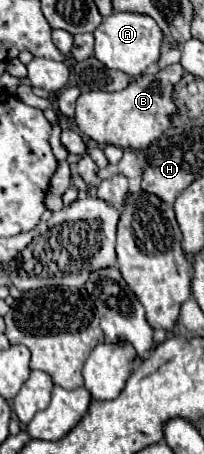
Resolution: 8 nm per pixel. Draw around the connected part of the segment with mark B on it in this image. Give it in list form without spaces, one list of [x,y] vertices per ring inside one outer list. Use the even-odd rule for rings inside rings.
[[[176,63],[168,69],[144,73],[118,93],[104,93],[104,91],[82,93],[76,101],[76,125],[84,135],[88,135],[98,145],[116,145],[130,151],[146,149],[170,127],[170,117],[178,113],[176,105],[170,99],[170,91],[174,83],[180,81],[180,77],[182,65]]]

